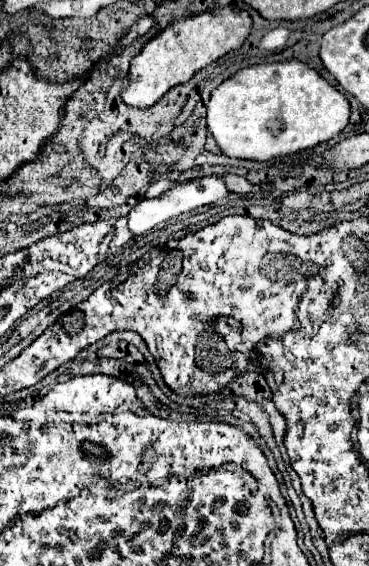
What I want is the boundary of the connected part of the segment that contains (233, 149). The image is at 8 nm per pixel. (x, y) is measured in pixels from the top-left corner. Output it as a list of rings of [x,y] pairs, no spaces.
[[[299,60],[241,68],[223,80],[207,104],[207,128],[223,154],[271,160],[327,142],[349,124],[349,102],[317,70]]]

